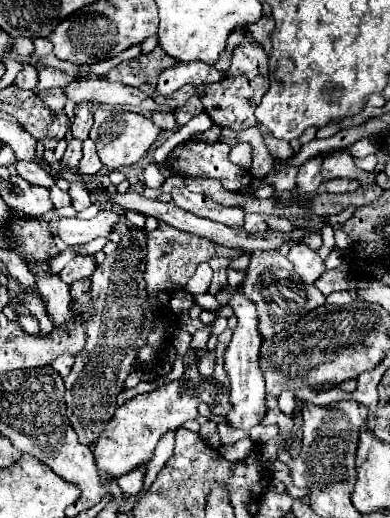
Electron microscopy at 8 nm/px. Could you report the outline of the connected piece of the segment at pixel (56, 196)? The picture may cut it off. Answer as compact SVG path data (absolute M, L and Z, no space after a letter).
M58 186L50 188L50 198L54 202L54 208L62 208L62 206L70 206L70 198L66 192L62 192Z

